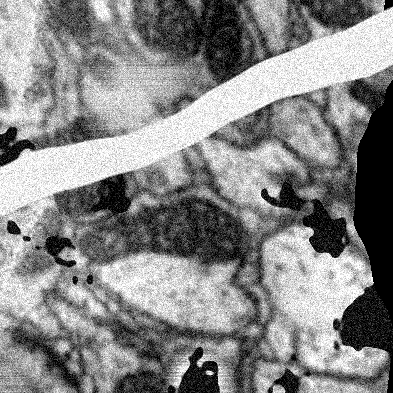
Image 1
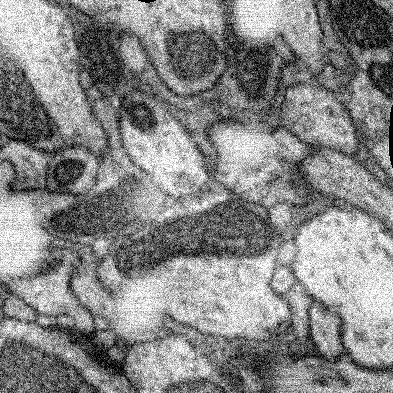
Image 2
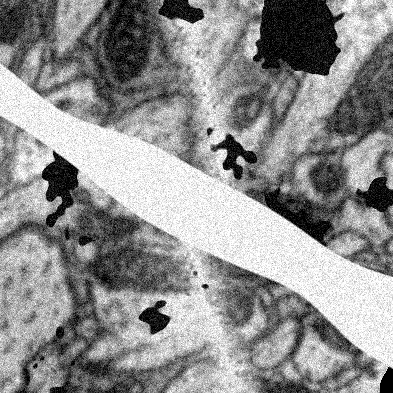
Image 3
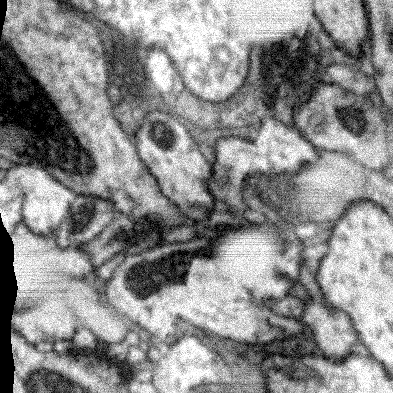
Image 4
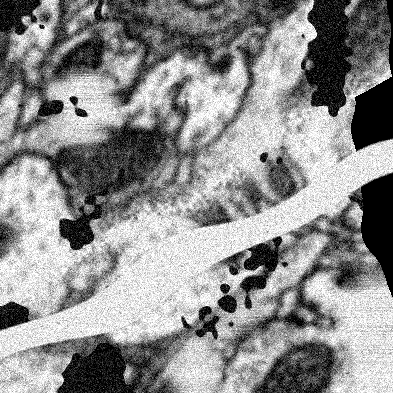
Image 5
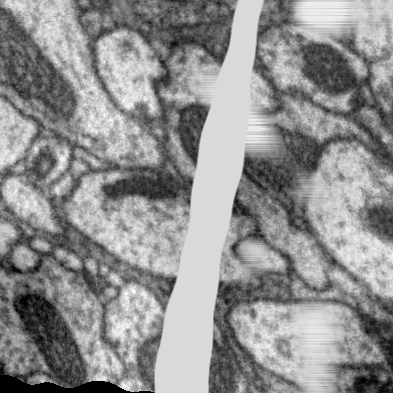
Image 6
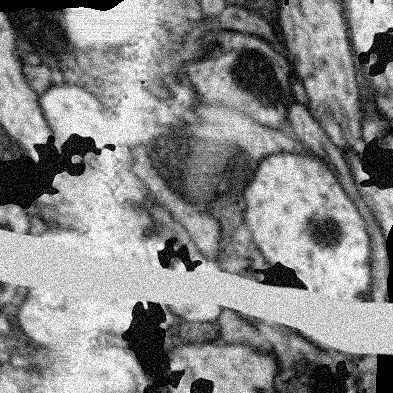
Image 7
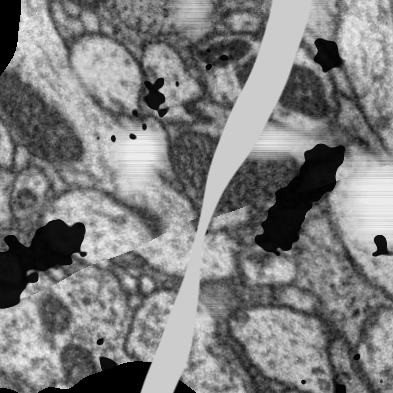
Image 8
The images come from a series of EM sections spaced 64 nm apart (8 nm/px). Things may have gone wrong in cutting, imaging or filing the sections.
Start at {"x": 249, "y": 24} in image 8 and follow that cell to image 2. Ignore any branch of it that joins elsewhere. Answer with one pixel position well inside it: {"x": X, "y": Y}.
{"x": 328, "y": 78}

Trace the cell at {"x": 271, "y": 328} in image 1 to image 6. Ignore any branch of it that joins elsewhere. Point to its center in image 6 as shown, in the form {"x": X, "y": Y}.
{"x": 275, "y": 226}

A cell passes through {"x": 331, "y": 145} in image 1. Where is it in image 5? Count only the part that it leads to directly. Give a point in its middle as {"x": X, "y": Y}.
{"x": 104, "y": 59}

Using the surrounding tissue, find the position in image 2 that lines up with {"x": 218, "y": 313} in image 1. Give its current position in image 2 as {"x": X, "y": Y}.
{"x": 266, "y": 319}

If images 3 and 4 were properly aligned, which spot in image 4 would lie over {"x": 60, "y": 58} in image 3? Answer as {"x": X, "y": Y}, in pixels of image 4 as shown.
{"x": 360, "y": 73}

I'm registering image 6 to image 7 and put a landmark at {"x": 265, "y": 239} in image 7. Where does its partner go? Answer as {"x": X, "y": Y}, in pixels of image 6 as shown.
{"x": 322, "y": 226}

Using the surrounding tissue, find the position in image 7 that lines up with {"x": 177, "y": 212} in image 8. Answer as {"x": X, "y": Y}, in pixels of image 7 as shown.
{"x": 150, "y": 211}

